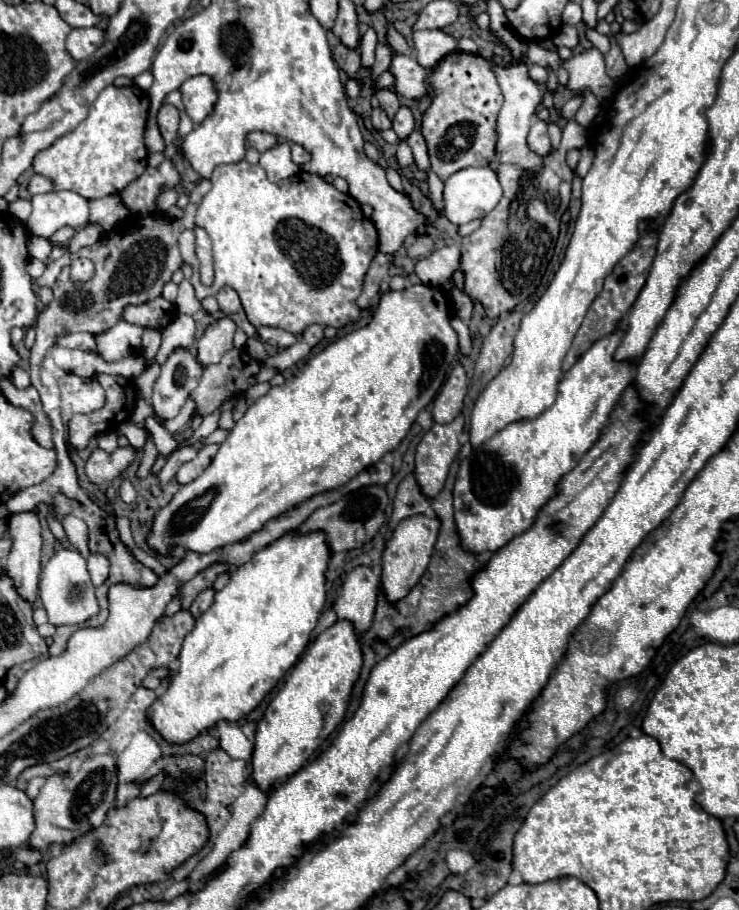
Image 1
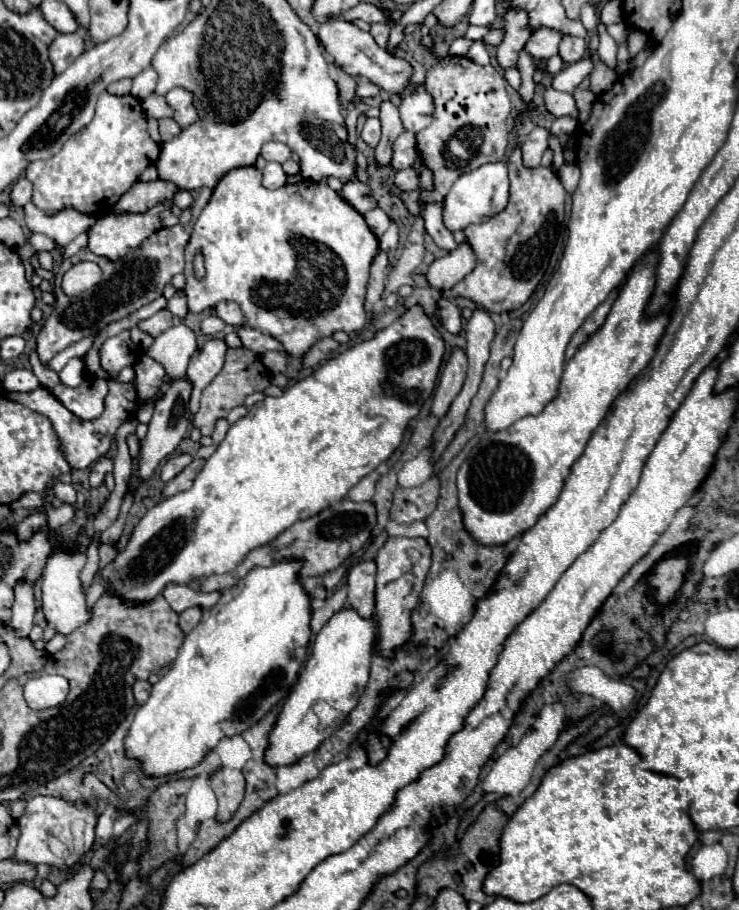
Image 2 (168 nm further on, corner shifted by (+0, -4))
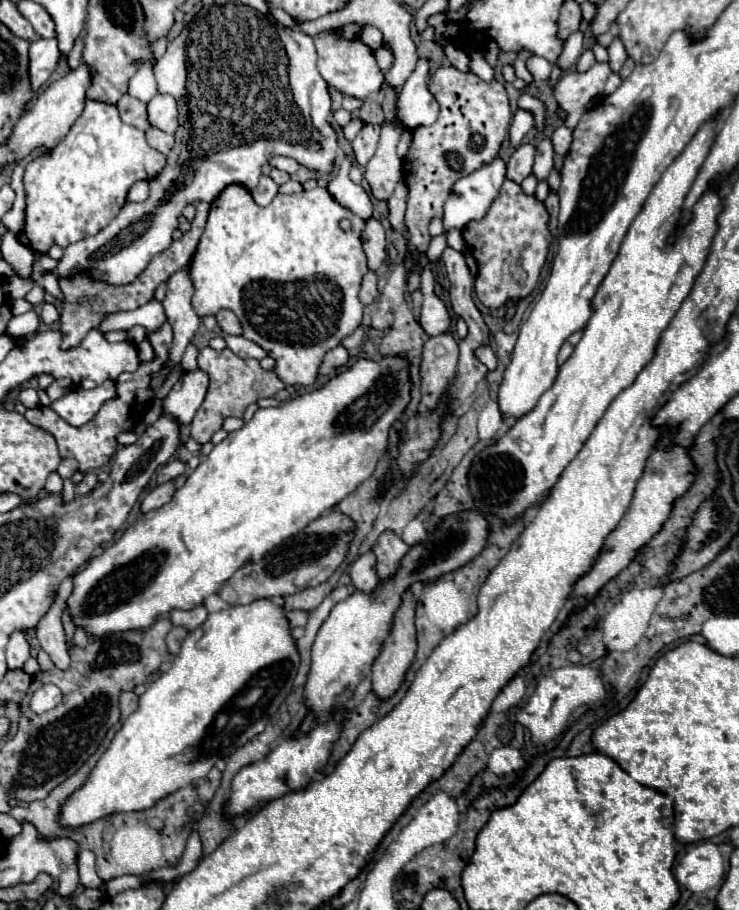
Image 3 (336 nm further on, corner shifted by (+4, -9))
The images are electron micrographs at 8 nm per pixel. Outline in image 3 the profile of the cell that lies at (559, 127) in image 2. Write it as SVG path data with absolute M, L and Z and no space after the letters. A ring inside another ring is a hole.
M543 139L537 145L537 155L535 155L535 165L533 165L533 175L537 181L545 181L553 169L553 145L549 139Z

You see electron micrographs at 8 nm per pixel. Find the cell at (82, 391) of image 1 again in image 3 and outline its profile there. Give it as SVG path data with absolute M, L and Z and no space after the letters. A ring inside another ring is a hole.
M105 381L103 385L89 391L73 389L65 393L61 399L51 403L51 409L59 413L67 423L79 427L89 423L101 409L101 405L107 403L109 399L115 399L115 395L117 395L115 381Z

